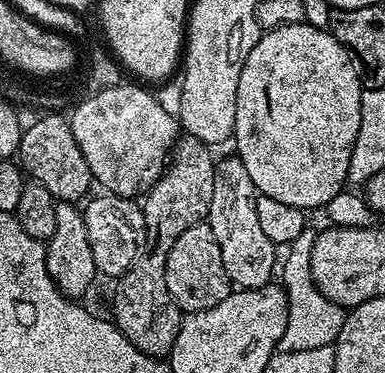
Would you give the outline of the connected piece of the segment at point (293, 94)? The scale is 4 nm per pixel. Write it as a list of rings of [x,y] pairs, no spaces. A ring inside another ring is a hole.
[[[303,23],[263,32],[258,38],[256,47],[252,47],[252,51],[240,71],[240,83],[236,87],[236,123],[232,134],[232,145],[238,148],[235,149],[236,156],[244,163],[244,168],[248,170],[248,176],[252,178],[255,190],[263,197],[271,197],[280,203],[292,203],[292,207],[300,207],[307,211],[321,210],[333,196],[342,191],[348,181],[353,144],[356,143],[357,132],[361,125],[361,93],[363,88],[364,81],[353,57],[329,31]]]

